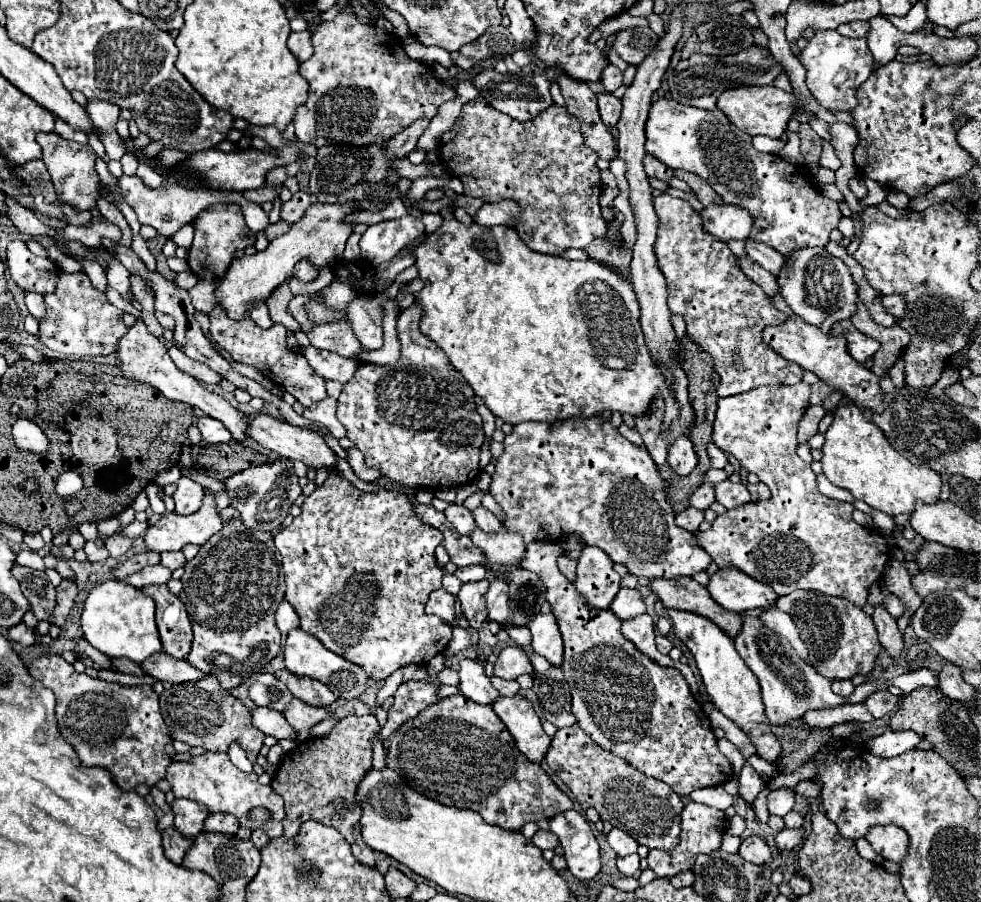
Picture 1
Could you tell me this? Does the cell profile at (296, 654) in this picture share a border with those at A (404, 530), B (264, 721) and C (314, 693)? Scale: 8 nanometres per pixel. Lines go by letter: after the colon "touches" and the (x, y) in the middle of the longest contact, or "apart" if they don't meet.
A: touches (336, 652)
B: apart
C: touches (314, 678)

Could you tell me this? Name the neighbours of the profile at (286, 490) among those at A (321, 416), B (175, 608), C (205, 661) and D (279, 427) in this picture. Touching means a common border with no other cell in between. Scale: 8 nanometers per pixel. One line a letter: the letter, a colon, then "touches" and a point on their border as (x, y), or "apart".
A: apart
B: apart
C: touches (244, 524)
D: touches (287, 458)

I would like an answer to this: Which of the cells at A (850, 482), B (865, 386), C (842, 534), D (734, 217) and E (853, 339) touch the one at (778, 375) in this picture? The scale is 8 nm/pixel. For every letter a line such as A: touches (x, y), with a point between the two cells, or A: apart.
A: apart
B: touches (774, 350)
C: touches (760, 386)
D: touches (710, 232)
E: apart

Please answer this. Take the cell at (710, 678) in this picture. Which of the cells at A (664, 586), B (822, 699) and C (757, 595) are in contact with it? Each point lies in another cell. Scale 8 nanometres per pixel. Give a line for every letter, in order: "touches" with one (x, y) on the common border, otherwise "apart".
A: touches (703, 616)
B: touches (757, 680)
C: apart

